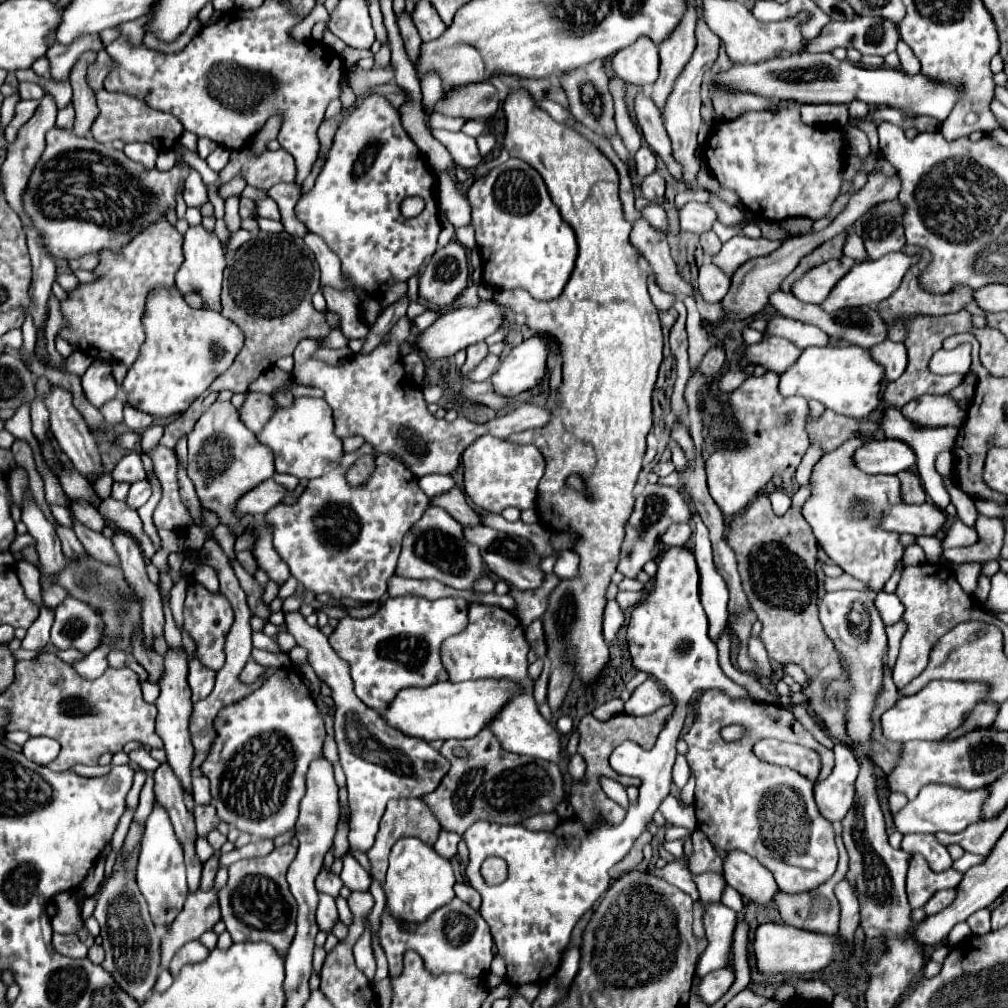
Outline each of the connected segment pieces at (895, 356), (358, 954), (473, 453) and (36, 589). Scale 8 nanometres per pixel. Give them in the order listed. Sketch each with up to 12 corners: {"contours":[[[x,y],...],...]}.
{"contours":[[[886,338],[870,348],[888,382],[906,368],[906,348]],[[370,928],[354,946],[356,966],[372,982],[376,972]],[[484,434],[464,450],[466,494],[500,514],[536,506],[538,448]],[[29,562],[15,570],[26,597],[42,605],[40,572]]]}

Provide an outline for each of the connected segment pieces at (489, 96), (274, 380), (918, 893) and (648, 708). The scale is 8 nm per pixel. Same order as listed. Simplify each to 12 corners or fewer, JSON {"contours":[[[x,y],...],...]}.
{"contours":[[[490,82],[452,88],[434,110],[466,120],[496,114]],[[272,366],[262,372],[248,392],[272,394],[292,374]],[[920,854],[910,858],[908,900],[922,908],[938,890],[958,888],[962,872],[930,870]],[[648,678],[632,692],[624,712],[652,714],[672,702],[658,682]]]}

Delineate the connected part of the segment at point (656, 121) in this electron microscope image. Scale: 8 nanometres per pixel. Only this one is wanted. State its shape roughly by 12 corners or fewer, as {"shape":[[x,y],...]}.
{"shape":[[648,90],[636,94],[634,112],[646,142],[680,180],[682,168],[660,110]]}

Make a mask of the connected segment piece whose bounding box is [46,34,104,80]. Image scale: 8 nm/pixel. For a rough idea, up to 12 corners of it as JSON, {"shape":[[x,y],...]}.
{"shape":[[78,36],[48,48],[50,80],[68,80],[84,52],[100,52],[100,36]]}

